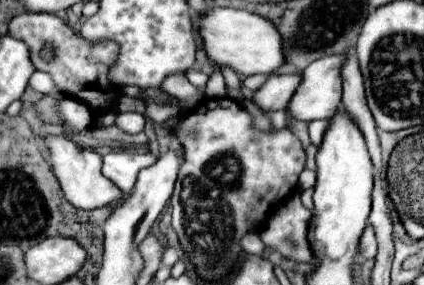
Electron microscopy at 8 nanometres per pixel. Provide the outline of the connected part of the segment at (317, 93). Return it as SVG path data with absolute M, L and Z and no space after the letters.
M343 55L313 61L303 71L303 83L289 103L289 113L301 121L331 119L341 107L341 63Z

